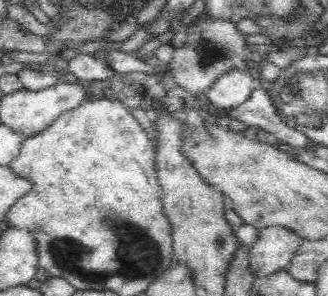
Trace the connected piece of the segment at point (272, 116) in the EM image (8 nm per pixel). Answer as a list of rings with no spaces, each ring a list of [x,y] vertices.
[[[256,86],[248,101],[231,108],[228,117],[232,120],[242,121],[248,126],[256,126],[272,132],[279,141],[292,148],[305,148],[312,142],[301,131],[290,127],[272,104],[268,90]]]

